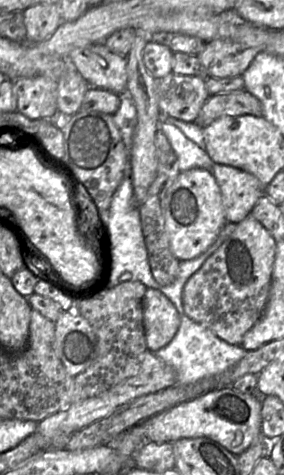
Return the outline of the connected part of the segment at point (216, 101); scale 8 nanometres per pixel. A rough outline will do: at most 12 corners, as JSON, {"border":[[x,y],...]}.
{"border":[[245,89],[210,96],[197,124],[224,116],[263,116]]}

